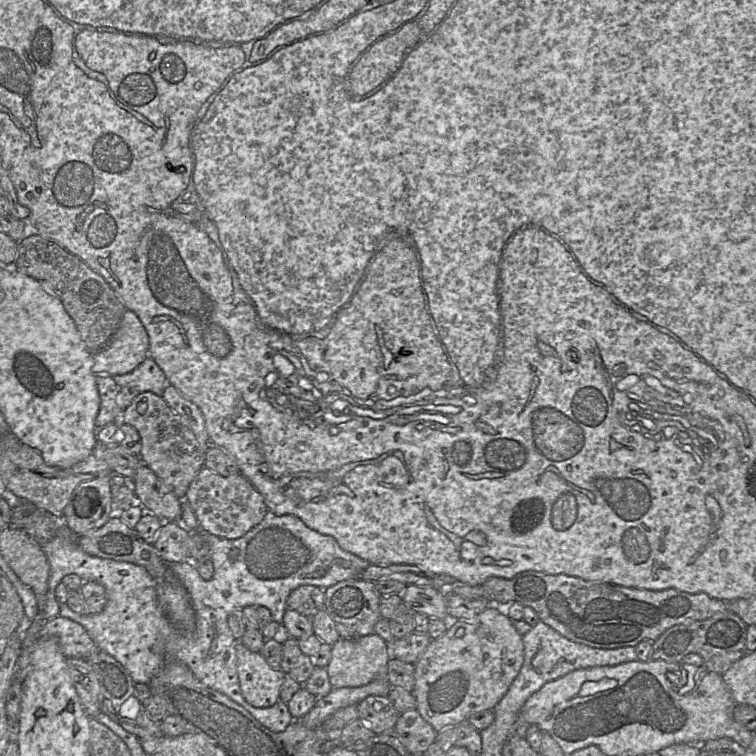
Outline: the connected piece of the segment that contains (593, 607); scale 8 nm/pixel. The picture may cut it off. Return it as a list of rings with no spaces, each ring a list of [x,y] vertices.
[[[534,570],[521,572],[511,579],[493,576],[482,585],[490,595],[491,605],[506,607],[511,602],[519,602],[534,609],[541,621],[567,639],[600,649],[635,647],[643,640],[655,641],[675,625],[711,618],[728,611],[729,606],[706,593],[630,588]]]

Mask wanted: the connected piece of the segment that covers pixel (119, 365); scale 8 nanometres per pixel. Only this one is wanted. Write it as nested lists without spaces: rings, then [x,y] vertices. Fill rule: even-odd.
[[[125,310],[121,323],[109,343],[93,354],[95,375],[123,375],[133,371],[149,356],[148,333],[131,310]]]

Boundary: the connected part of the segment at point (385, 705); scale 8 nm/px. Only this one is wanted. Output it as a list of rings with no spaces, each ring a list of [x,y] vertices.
[[[368,696],[357,704],[357,711],[375,734],[393,729],[400,714],[388,696]]]

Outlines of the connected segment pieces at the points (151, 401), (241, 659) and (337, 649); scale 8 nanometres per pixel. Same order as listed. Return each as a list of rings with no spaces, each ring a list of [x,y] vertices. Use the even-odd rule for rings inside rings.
[[[152,392],[139,393],[123,411],[120,421],[133,426],[141,438],[140,458],[179,498],[184,499],[190,483],[204,466],[206,451],[190,427],[165,402]],[[142,406],[143,413],[138,407]]]
[[[236,642],[237,673],[240,689],[245,700],[256,708],[273,706],[280,699],[285,673],[269,666],[260,652],[251,652],[241,642]]]
[[[375,633],[353,639],[340,638],[332,645],[331,659],[326,667],[332,687],[359,687],[370,683],[379,675],[384,675],[391,658],[387,644]]]

